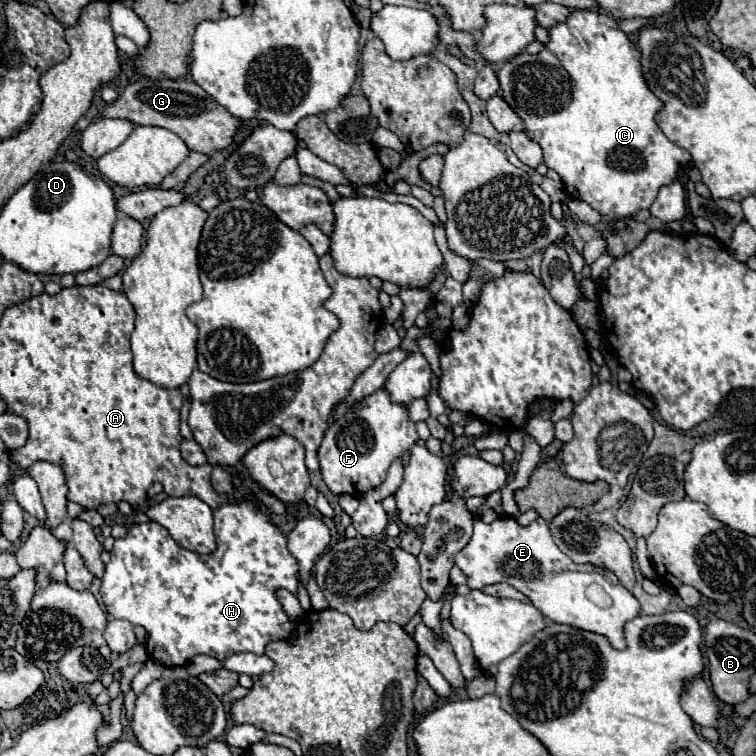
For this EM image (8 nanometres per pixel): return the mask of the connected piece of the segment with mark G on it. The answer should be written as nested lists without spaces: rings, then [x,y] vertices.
[[[141,79],[131,83],[117,101],[105,105],[99,111],[99,117],[109,119],[127,119],[135,125],[157,125],[179,135],[189,149],[211,155],[213,151],[225,149],[231,145],[233,135],[239,127],[239,119],[227,113],[225,107],[217,105],[199,85],[183,79]]]

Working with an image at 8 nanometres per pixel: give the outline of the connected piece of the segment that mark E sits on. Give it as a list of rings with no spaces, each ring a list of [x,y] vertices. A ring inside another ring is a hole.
[[[499,517],[493,523],[475,519],[473,537],[467,547],[455,555],[455,565],[467,575],[467,585],[471,589],[483,589],[485,585],[505,581],[521,591],[545,619],[599,633],[607,637],[615,649],[625,647],[623,625],[641,613],[639,601],[619,583],[615,573],[593,565],[575,565],[565,553],[561,553],[541,517],[527,527],[519,525],[513,517]],[[593,585],[603,589],[603,599],[587,597],[587,591]]]

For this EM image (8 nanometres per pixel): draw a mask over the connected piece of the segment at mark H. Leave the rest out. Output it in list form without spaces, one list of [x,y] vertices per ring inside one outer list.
[[[243,497],[239,501],[229,501],[229,503],[223,503],[219,505],[215,511],[213,511],[213,517],[215,517],[215,537],[217,537],[217,549],[209,555],[199,555],[199,553],[191,553],[183,547],[179,547],[171,535],[159,525],[159,523],[153,523],[153,521],[147,521],[147,523],[141,523],[141,525],[135,525],[127,531],[125,537],[119,537],[115,539],[115,545],[111,549],[111,561],[105,565],[105,575],[103,575],[103,583],[101,583],[101,599],[109,611],[109,615],[113,619],[127,619],[133,627],[141,625],[145,631],[147,631],[147,653],[151,659],[155,659],[157,663],[161,663],[163,667],[183,667],[187,665],[195,655],[209,655],[209,657],[215,657],[215,659],[225,659],[227,655],[233,655],[233,653],[243,653],[243,651],[249,651],[249,653],[255,653],[255,655],[263,655],[265,653],[265,645],[271,643],[271,641],[287,641],[293,637],[295,633],[295,621],[293,619],[287,619],[287,613],[283,611],[283,605],[279,603],[275,591],[277,589],[287,589],[291,591],[293,595],[297,595],[299,591],[299,561],[291,555],[291,551],[287,549],[287,535],[269,519],[269,515],[259,507],[255,505],[251,499]]]

